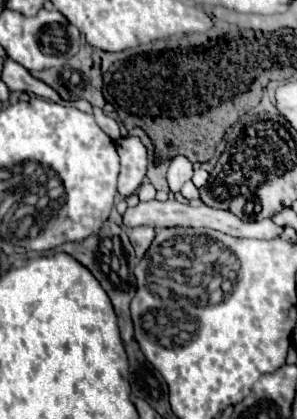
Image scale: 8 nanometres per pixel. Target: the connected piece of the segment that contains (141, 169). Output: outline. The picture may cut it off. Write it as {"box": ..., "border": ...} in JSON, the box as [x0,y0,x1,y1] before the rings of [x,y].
{"box":[116,137,148,197],"border":[[[122,137],[116,141],[116,151],[120,155],[120,177],[118,177],[118,193],[122,197],[132,195],[146,177],[148,167],[148,151],[138,137]]]}

